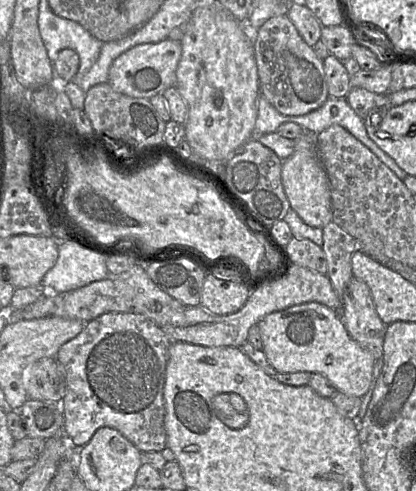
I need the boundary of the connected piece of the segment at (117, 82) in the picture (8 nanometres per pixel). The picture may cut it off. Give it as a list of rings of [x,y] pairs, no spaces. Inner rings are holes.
[[[168,38],[158,43],[137,45],[125,51],[113,61],[108,74],[108,83],[115,91],[129,97],[150,99],[175,86],[176,70],[181,55],[181,41]]]

